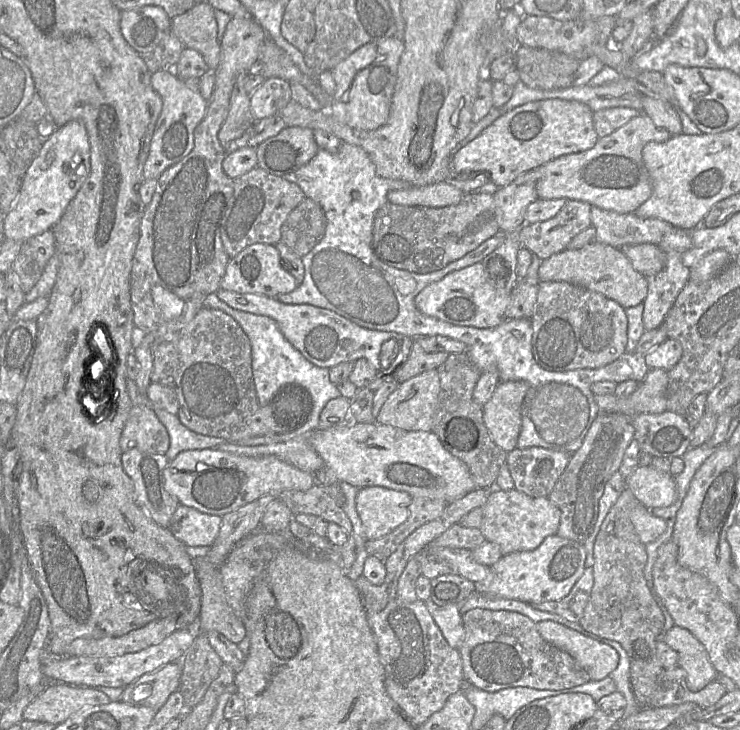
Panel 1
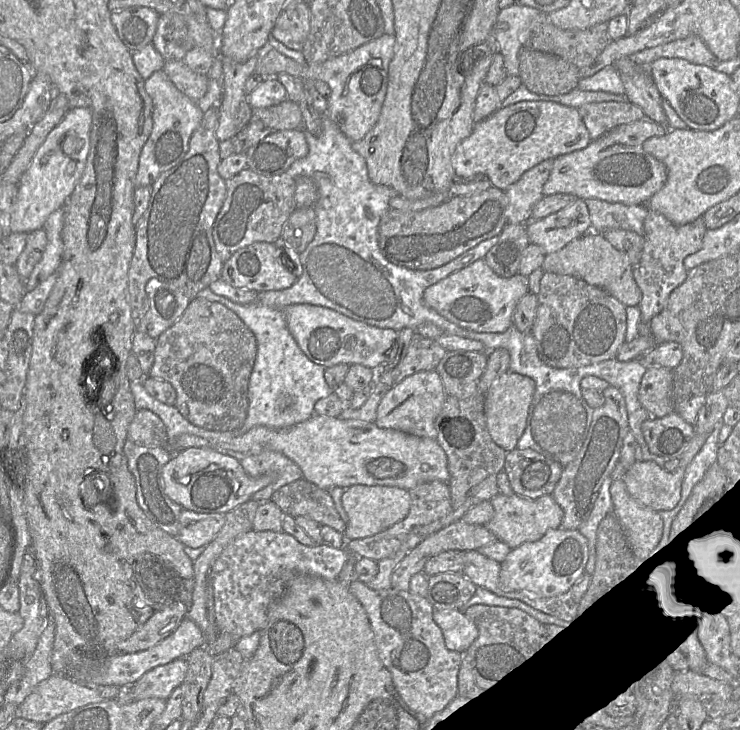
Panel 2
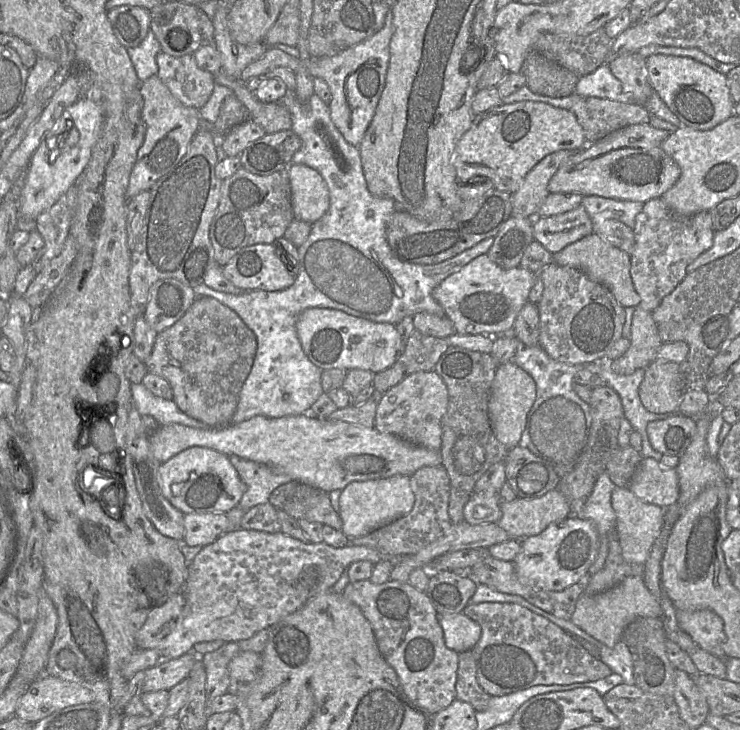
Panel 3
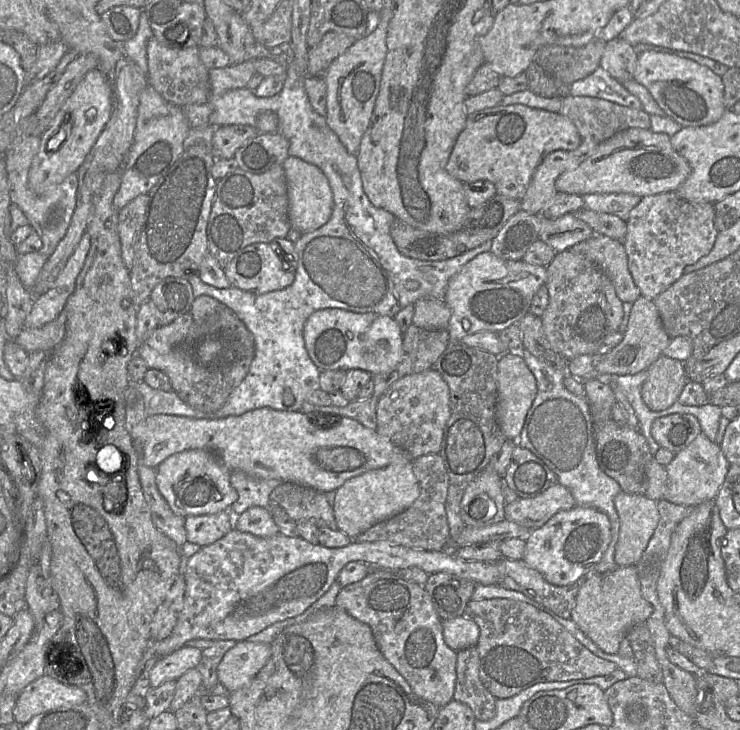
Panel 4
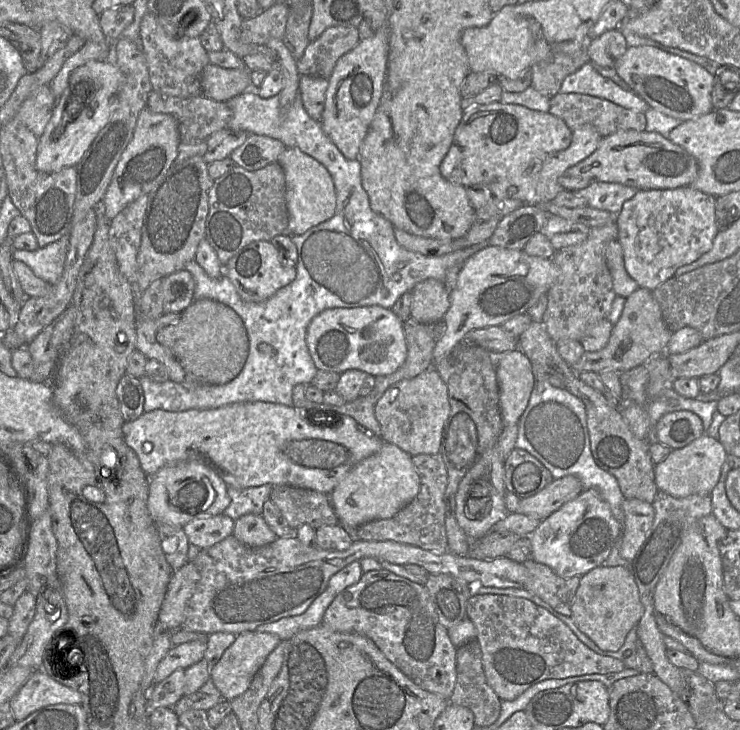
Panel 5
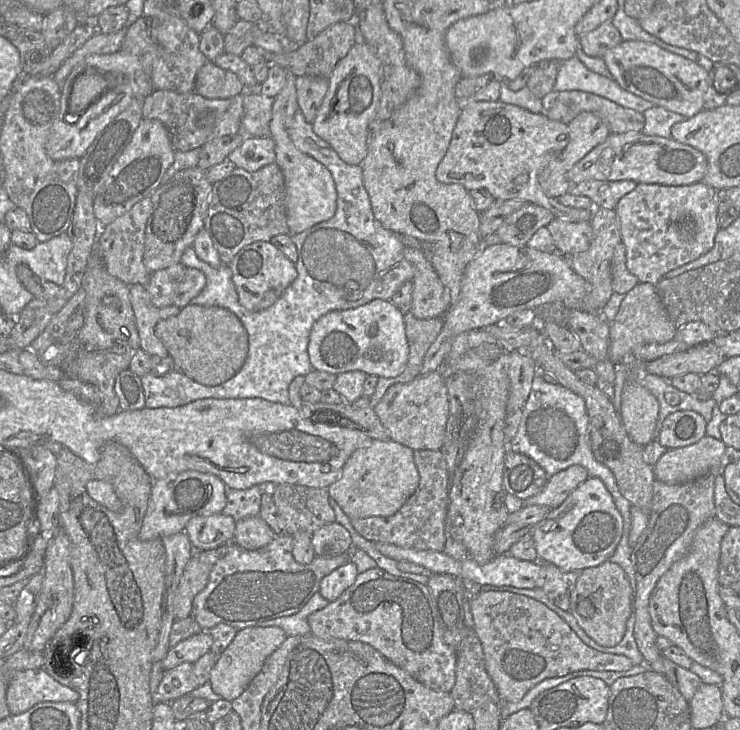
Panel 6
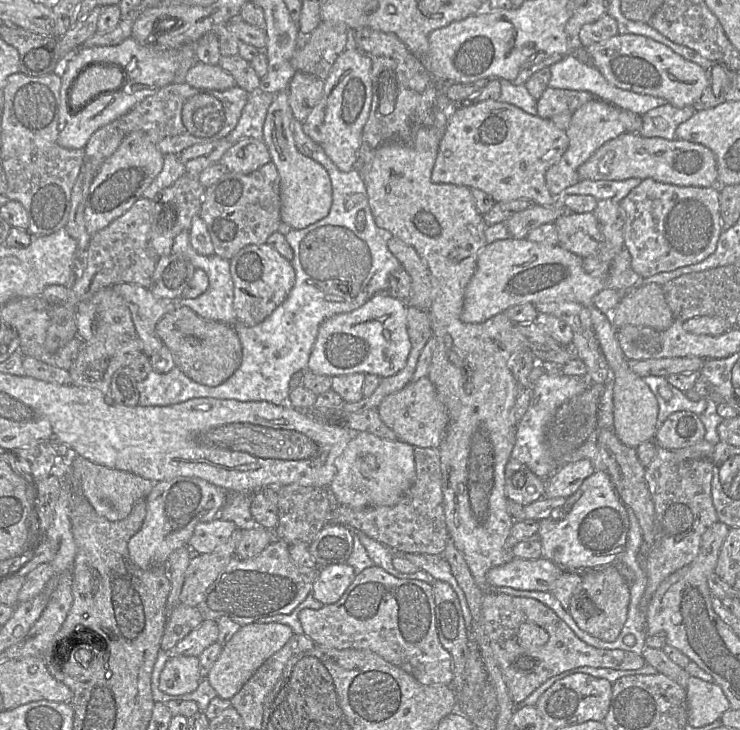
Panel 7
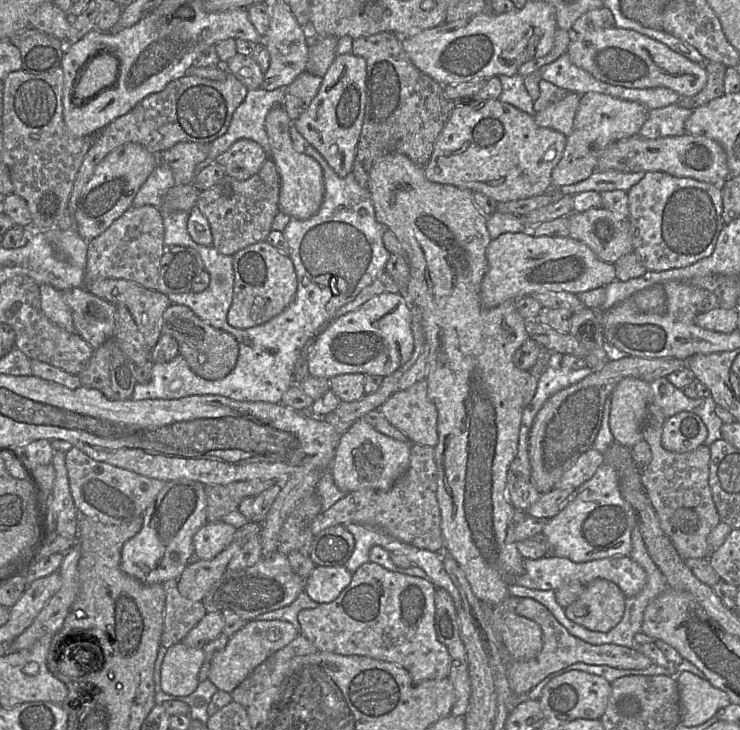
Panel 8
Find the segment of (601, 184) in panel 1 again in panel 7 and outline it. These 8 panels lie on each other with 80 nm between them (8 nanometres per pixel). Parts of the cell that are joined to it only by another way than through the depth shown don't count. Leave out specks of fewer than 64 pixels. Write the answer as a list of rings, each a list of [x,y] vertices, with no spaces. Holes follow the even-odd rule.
[[[627,133],[605,143],[578,168],[580,180],[621,181],[629,178],[641,180],[652,178],[656,181],[678,186],[710,187],[717,185],[717,164],[714,153],[706,146],[680,139],[667,140],[661,137],[642,137],[638,133]]]

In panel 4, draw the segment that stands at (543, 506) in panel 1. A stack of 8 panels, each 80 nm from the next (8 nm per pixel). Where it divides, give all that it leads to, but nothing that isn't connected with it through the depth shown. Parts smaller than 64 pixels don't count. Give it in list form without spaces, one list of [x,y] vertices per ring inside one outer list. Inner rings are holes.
[[[558,482],[533,498],[517,498],[505,505],[505,519],[530,531],[542,527],[552,516],[576,505],[571,491]]]

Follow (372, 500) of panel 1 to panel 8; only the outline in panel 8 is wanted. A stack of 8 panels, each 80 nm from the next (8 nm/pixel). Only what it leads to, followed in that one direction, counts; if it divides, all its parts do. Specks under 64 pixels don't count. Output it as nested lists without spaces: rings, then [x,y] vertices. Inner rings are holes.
[[[360,418],[339,439],[330,465],[333,480],[344,494],[362,489],[387,491],[407,472],[411,445],[378,432]]]

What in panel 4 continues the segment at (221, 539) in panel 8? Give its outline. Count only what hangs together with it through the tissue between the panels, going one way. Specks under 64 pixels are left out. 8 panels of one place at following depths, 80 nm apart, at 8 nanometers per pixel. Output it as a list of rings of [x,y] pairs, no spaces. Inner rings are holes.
[[[227,511],[215,514],[193,515],[185,518],[187,541],[201,547],[224,537],[234,528],[234,516]]]

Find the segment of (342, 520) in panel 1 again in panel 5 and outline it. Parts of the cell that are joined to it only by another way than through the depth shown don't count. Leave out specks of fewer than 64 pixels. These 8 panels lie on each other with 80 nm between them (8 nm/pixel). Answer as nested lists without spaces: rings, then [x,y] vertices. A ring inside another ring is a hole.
[[[276,485],[271,490],[270,499],[294,529],[304,524],[314,529],[339,524],[325,493],[290,485]]]

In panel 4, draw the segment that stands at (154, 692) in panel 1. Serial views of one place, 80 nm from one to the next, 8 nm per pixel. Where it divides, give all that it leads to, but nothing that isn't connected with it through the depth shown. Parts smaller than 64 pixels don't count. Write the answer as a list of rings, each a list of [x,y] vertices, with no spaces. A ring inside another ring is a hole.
[[[189,646],[159,658],[150,672],[150,687],[156,688],[165,682],[177,681],[190,669],[197,668],[201,658],[202,650]]]

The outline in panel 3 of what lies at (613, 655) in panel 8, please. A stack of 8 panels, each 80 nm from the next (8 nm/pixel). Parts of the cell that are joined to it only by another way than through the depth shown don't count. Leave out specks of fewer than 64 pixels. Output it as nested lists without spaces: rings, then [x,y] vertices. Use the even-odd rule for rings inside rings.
[[[468,604],[462,613],[481,627],[480,639],[471,651],[476,663],[477,681],[490,696],[503,696],[536,685],[596,681],[613,673],[574,636],[519,604]]]

